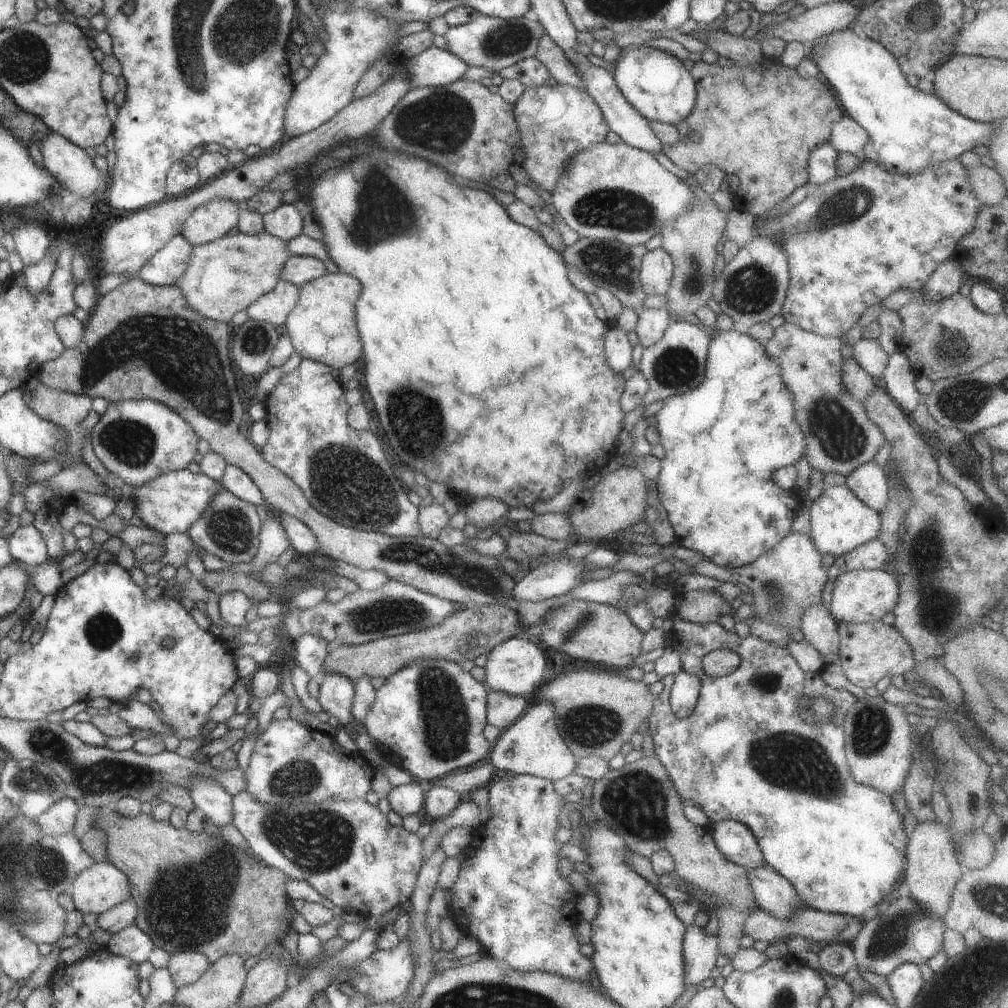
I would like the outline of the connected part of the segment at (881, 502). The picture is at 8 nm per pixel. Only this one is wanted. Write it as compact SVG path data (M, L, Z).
M873 459L845 474L845 478L844 486L871 510L879 513L887 504L888 480L884 470Z

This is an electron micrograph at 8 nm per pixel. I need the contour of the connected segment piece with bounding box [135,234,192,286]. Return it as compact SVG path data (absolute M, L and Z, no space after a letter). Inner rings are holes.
M181 234L173 236L166 244L163 244L139 270L136 277L154 286L172 286L179 274L183 274L187 258L191 254L191 244L181 237Z

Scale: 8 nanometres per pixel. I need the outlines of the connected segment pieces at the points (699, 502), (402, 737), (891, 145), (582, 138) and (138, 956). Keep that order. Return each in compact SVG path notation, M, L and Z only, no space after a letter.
M734 329L731 330L710 330L711 340L709 340L709 348L707 348L707 358L704 366L704 379L701 383L688 392L683 394L675 394L663 398L662 406L655 414L655 430L658 432L659 445L665 450L665 456L660 460L659 475L657 476L657 496L659 502L667 514L666 522L673 530L673 542L675 545L684 547L695 552L699 552L701 556L711 560L712 564L721 566L722 568L743 567L750 564L758 558L765 550L769 550L785 538L785 534L789 532L791 522L797 513L799 506L798 493L796 489L782 490L777 488L771 482L771 474L773 470L781 468L781 466L794 465L805 451L805 436L801 434L799 426L797 426L793 416L793 396L785 390L783 382L779 376L779 366L777 362L773 362L761 344L757 344L753 338L749 338L747 334L737 334Z
M415 660L409 666L387 676L375 690L371 707L360 725L363 731L375 741L378 753L394 766L405 770L413 780L426 786L437 778L473 766L489 753L491 744L483 738L486 720L487 687L461 670L460 664L447 660Z
M851 27L837 32L829 32L827 36L819 36L813 40L809 48L811 61L819 68L819 77L826 82L836 94L836 99L844 111L867 134L867 142L861 148L862 160L871 160L885 170L893 170L897 174L921 172L921 168L957 159L959 155L979 145L989 142L993 134L993 126L970 120L945 106L934 94L925 94L917 88L909 86L905 74L897 65L896 57L891 55L877 42L869 42Z
M555 84L555 86L539 86L537 88L526 88L523 94L512 106L512 116L517 126L517 134L519 134L520 148L524 153L521 167L526 172L532 184L548 194L555 194L555 186L557 186L557 174L559 170L565 166L565 162L570 164L571 158L575 152L587 148L589 144L599 144L605 139L608 132L607 124L604 122L600 109L597 104L586 94L584 90L577 90L565 84Z
M131 924L119 932L111 934L105 948L117 956L129 958L131 962L141 963L147 960L154 947L148 936L137 926Z

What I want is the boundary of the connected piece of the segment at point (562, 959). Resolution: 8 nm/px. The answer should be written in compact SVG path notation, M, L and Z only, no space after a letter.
M512 773L502 779L492 779L491 784L489 784L487 788L487 810L489 810L489 818L487 818L483 824L471 829L471 842L469 842L466 848L462 849L464 860L460 864L457 880L455 880L453 886L448 889L450 892L450 904L447 906L447 913L456 922L463 934L473 936L473 938L479 942L482 955L497 960L503 968L517 970L517 972L535 972L535 970L541 970L541 972L557 974L557 976L563 976L563 978L567 978L567 980L573 980L573 982L590 986L590 973L594 971L594 967L593 964L591 964L590 958L585 958L585 956L580 954L579 947L581 944L577 941L577 936L574 937L573 934L573 928L575 928L575 924L577 924L579 920L579 916L575 910L579 898L571 889L572 887L567 876L564 877L557 872L556 868L559 860L557 858L557 850L560 845L556 844L555 832L561 826L557 816L561 808L565 805L565 803L562 803L563 796L554 792L553 784L547 780L547 778L515 775Z

